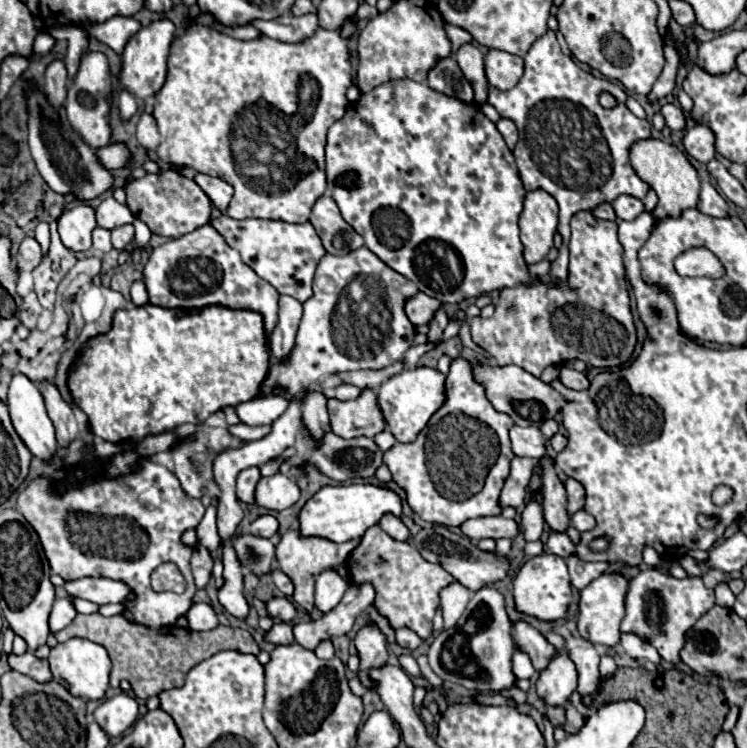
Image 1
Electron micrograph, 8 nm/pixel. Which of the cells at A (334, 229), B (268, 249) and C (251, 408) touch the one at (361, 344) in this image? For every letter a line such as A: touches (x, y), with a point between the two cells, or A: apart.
A: touches (344, 254)
B: touches (312, 280)
C: touches (265, 396)

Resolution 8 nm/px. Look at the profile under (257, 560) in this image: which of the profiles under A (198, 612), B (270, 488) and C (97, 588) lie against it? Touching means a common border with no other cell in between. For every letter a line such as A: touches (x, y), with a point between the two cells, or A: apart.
A: apart
B: apart
C: apart

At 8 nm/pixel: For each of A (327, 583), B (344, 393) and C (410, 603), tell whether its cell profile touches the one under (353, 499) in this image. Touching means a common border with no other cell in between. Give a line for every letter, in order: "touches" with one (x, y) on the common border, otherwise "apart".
A: apart
B: apart
C: touches (368, 528)

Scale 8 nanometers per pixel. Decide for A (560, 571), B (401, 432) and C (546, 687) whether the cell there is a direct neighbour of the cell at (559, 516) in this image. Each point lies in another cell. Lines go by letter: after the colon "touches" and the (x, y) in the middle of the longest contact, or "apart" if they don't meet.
A: apart
B: apart
C: apart

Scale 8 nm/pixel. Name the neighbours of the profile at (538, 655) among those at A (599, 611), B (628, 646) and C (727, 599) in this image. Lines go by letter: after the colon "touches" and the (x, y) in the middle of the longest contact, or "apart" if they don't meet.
A: apart
B: apart
C: apart

